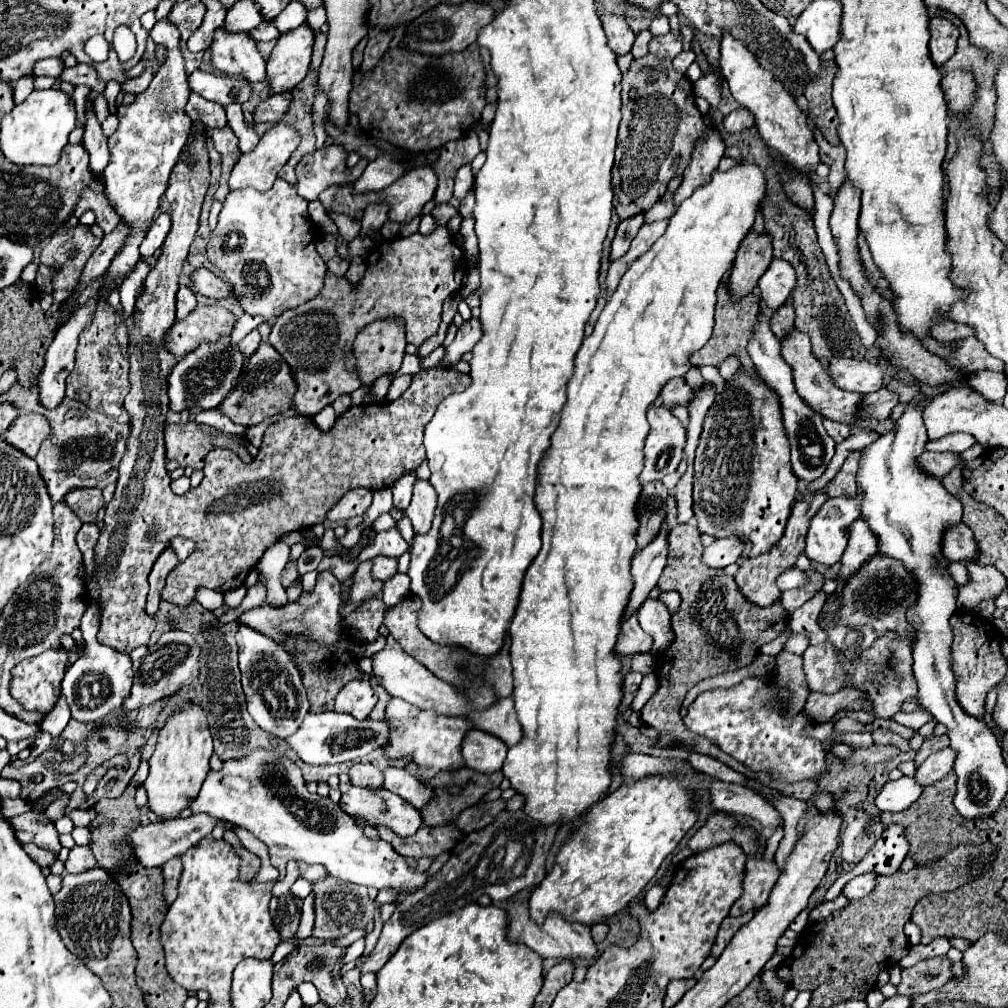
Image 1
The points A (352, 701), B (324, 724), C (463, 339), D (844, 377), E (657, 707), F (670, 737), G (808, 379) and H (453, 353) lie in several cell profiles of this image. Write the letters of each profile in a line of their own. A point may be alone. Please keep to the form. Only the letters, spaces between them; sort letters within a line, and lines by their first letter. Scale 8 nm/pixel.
A
B
C H
D
E F
G

